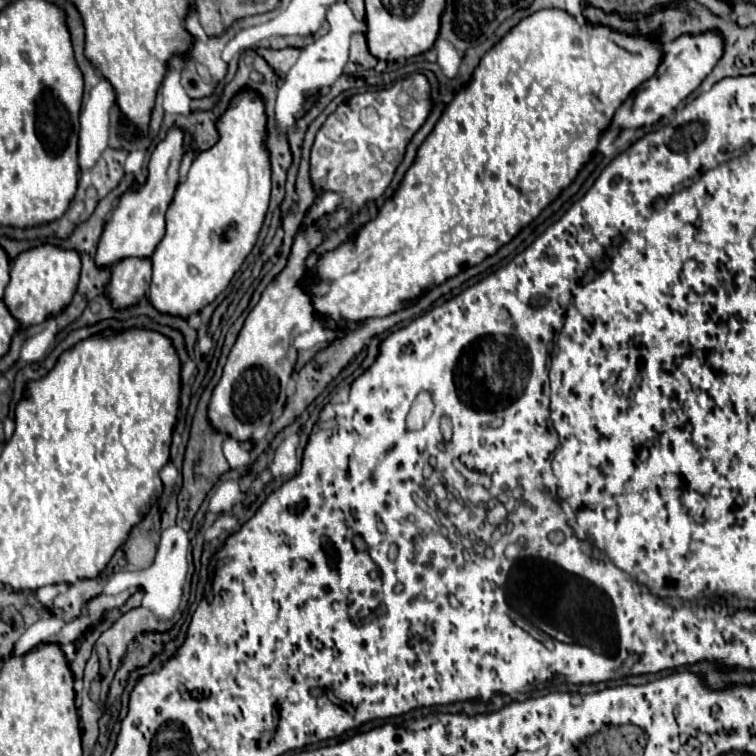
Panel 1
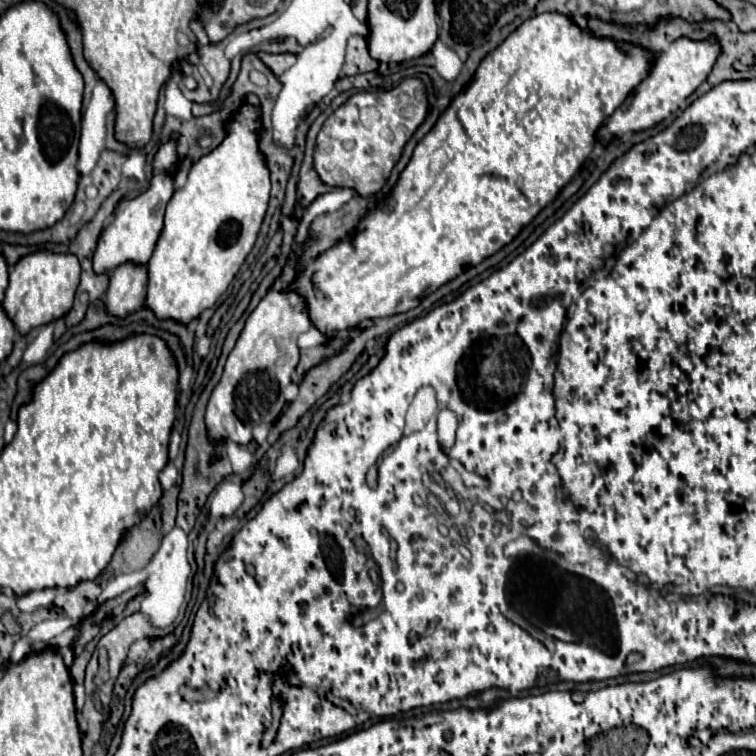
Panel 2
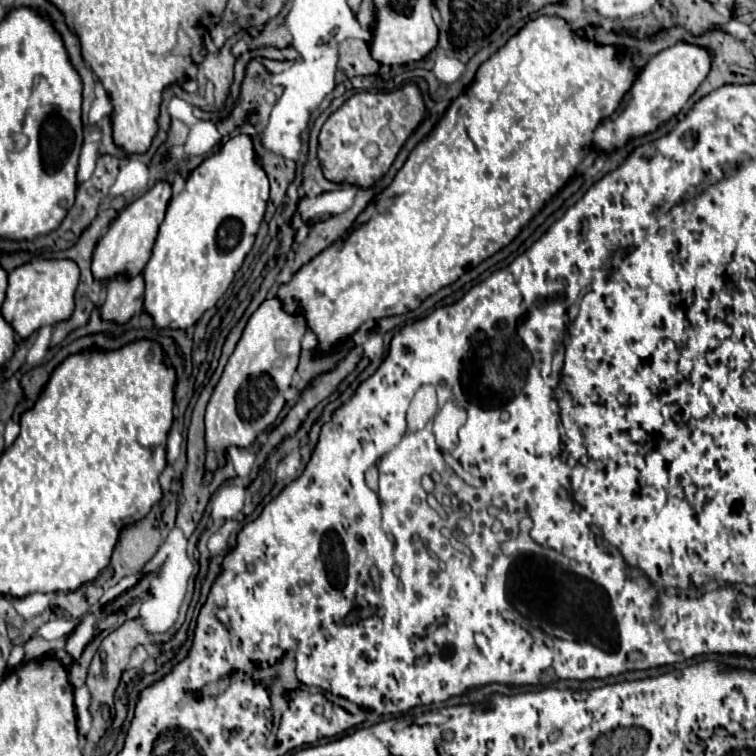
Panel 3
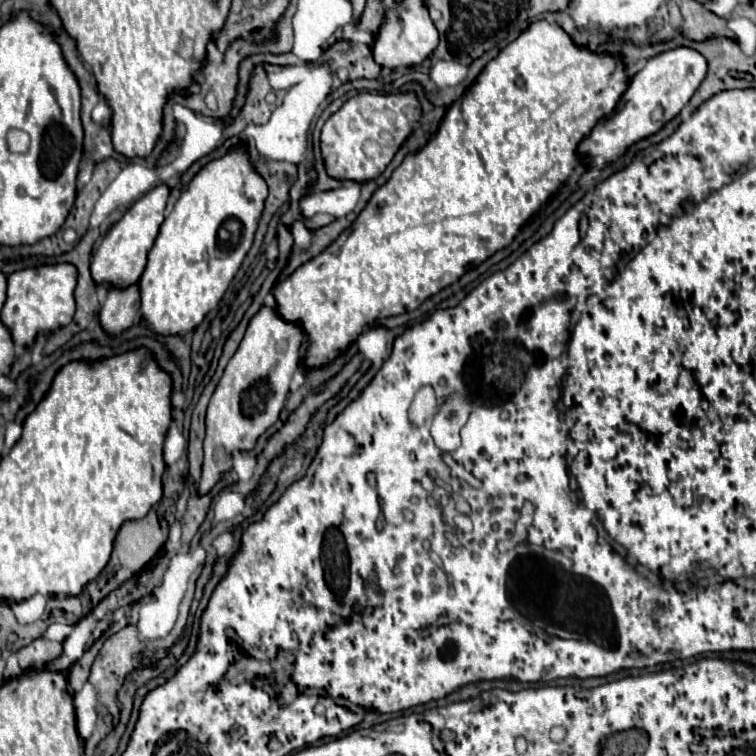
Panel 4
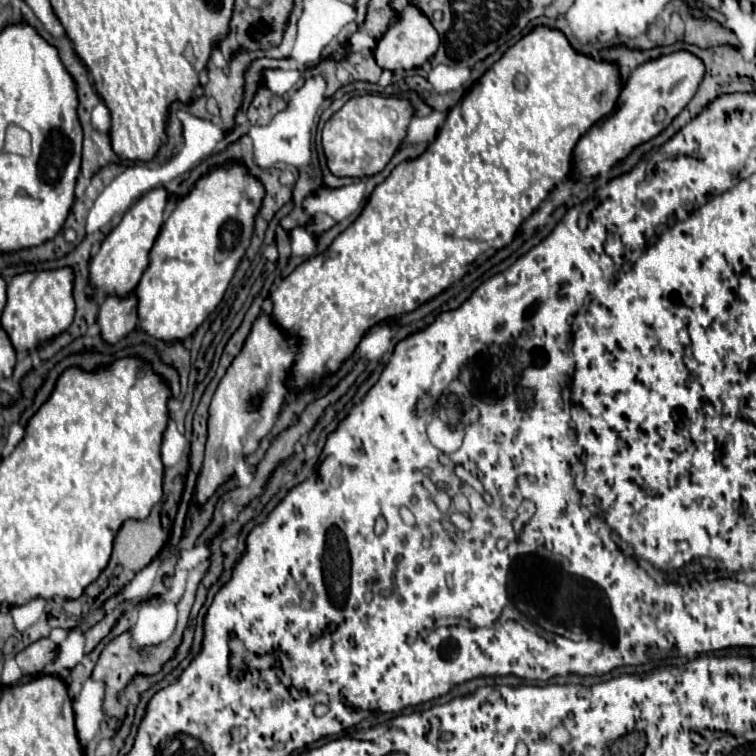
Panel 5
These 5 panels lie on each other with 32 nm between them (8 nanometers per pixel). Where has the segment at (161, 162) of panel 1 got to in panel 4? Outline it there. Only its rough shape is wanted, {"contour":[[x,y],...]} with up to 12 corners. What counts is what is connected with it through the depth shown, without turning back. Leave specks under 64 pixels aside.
{"contour":[[170,190],[138,198],[102,238],[92,280],[136,284],[164,222]]}

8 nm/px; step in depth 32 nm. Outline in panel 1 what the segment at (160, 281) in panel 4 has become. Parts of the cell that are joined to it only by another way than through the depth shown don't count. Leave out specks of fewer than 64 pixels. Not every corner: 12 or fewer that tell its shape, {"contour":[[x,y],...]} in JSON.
{"contour":[[240,92],[166,212],[150,304],[226,290],[270,200],[264,100]]}

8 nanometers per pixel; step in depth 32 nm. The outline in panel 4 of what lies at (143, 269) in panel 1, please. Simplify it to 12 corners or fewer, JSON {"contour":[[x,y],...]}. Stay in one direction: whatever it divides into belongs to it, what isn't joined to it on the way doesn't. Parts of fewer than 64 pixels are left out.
{"contour":[[138,286],[110,288],[98,320],[120,336],[140,318]]}

